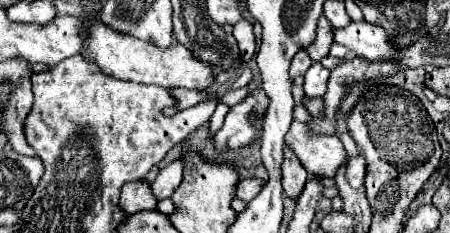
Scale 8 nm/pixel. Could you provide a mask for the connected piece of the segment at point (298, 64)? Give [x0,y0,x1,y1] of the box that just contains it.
[290,49,312,79]

